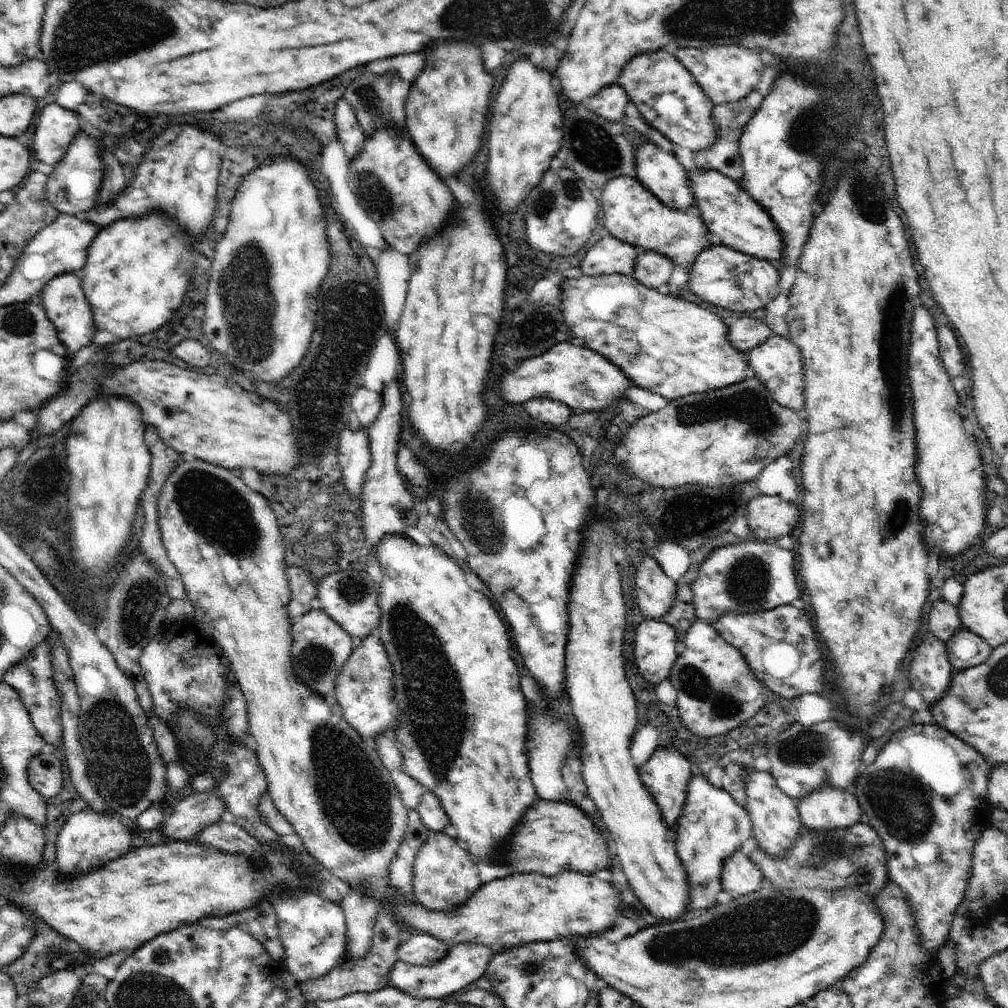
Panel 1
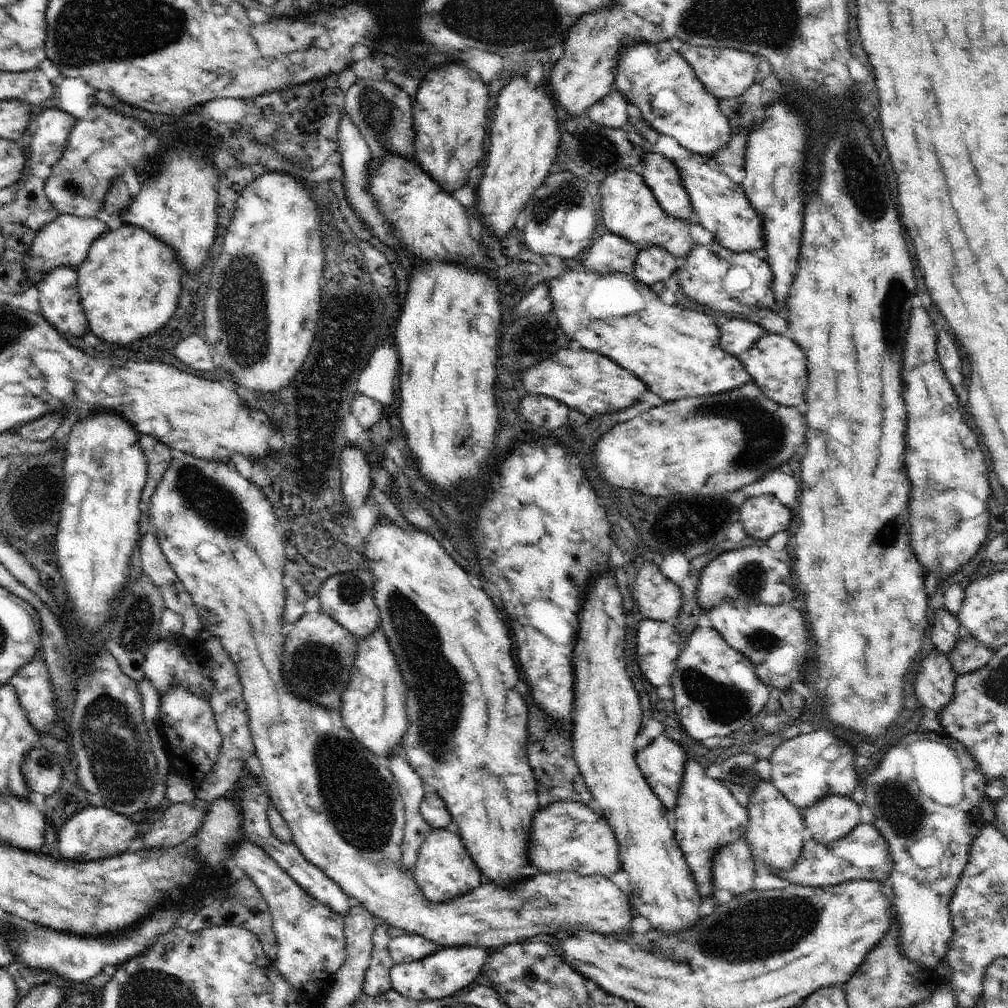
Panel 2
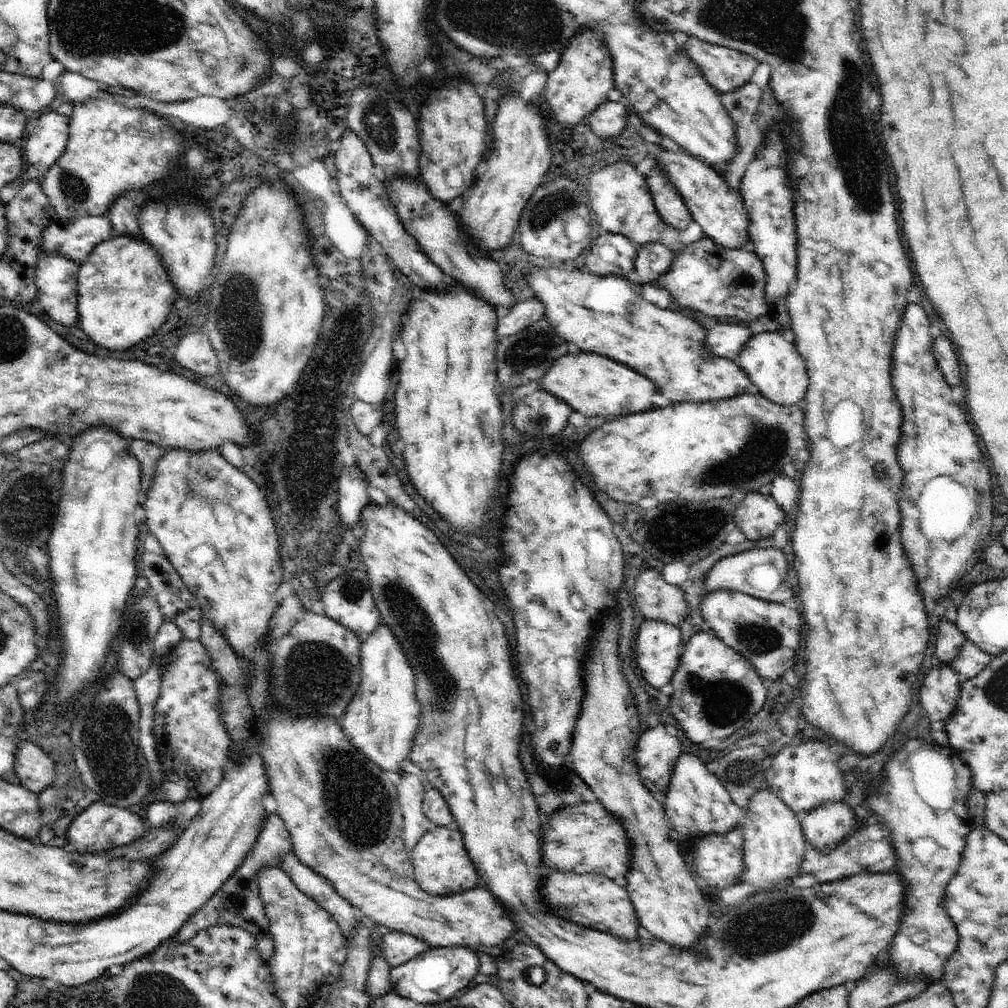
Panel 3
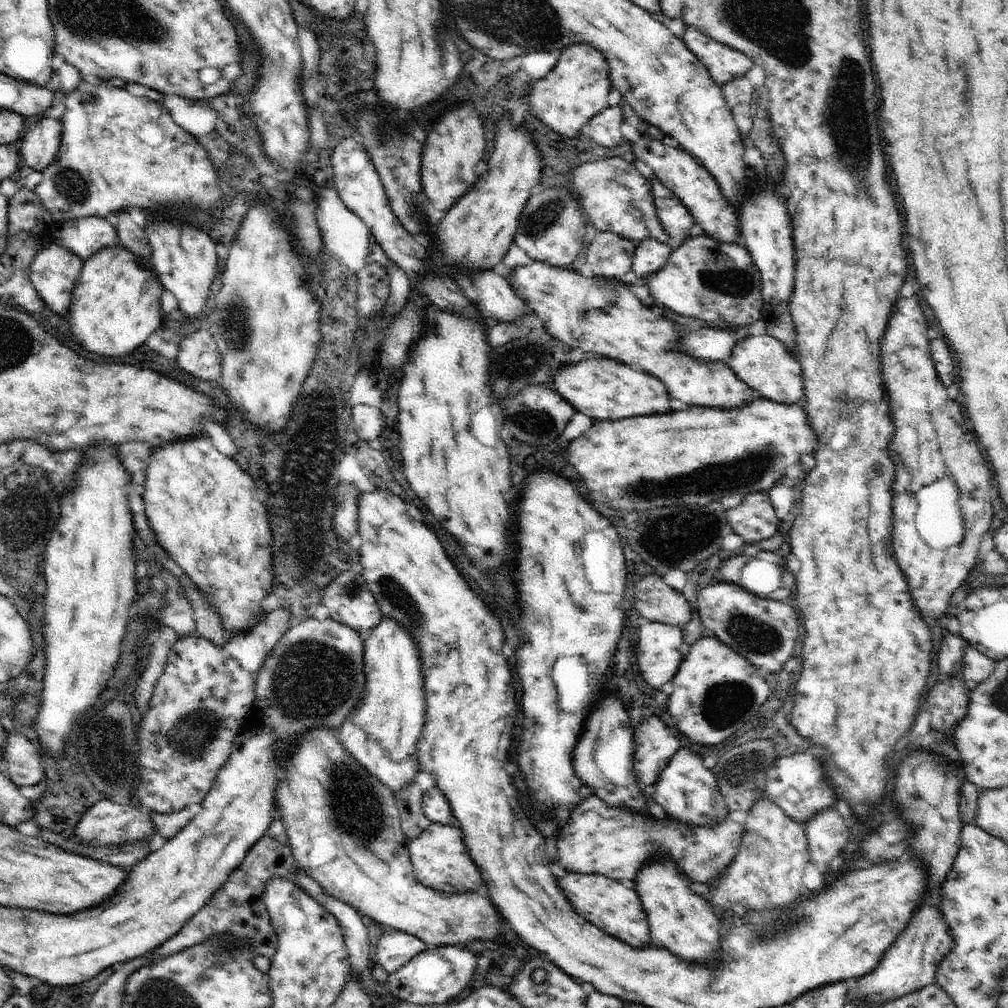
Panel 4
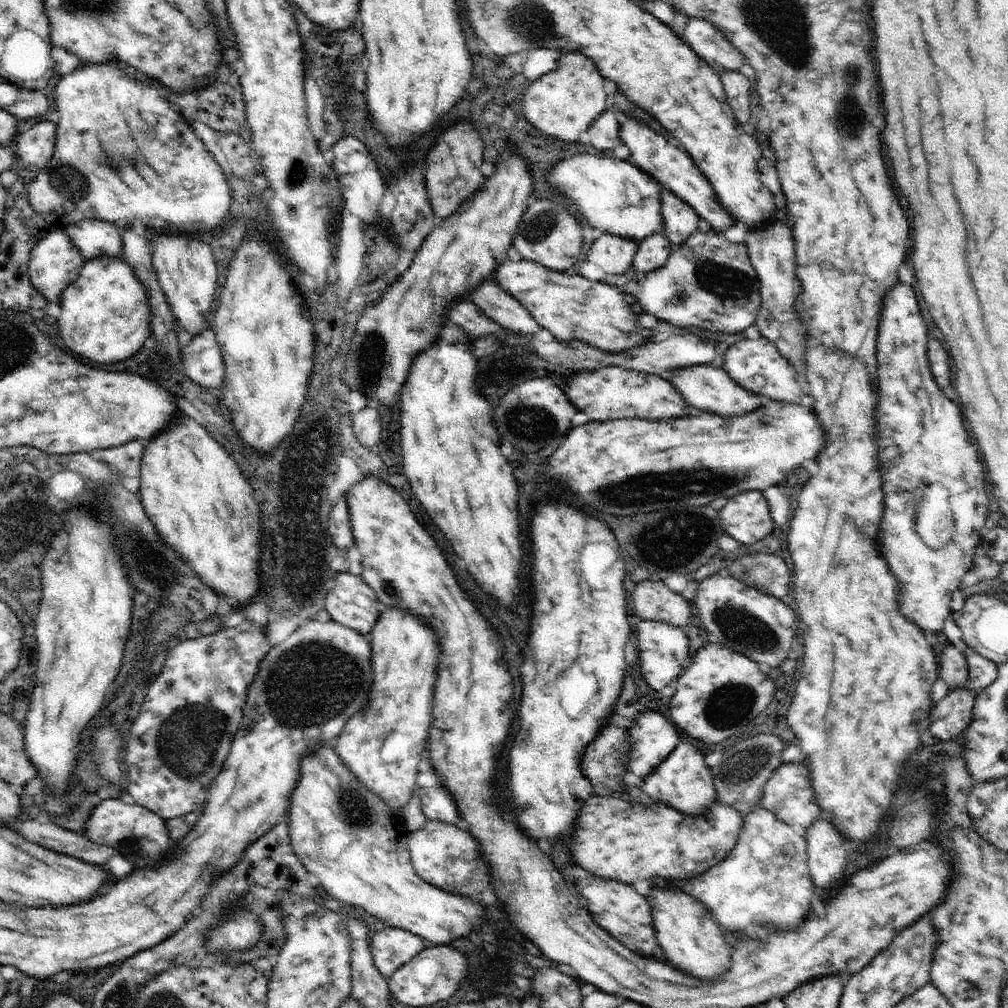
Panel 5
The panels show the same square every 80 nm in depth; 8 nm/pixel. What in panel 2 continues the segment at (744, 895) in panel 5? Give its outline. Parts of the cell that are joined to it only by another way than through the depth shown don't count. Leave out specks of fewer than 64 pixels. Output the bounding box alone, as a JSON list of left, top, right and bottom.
[745,780,807,871]

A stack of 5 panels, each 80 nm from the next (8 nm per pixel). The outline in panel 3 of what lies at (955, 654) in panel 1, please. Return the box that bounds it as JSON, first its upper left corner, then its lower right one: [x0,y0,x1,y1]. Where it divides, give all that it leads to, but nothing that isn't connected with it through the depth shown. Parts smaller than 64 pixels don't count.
[951,639,993,682]

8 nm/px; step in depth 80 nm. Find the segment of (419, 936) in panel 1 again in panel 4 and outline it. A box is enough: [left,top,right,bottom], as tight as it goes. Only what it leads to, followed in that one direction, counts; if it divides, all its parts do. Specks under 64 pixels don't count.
[373,931,430,975]

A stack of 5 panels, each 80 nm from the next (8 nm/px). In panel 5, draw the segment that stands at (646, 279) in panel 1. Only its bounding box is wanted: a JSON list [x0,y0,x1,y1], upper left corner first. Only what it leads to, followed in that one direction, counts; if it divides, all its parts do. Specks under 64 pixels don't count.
[632,233,674,275]

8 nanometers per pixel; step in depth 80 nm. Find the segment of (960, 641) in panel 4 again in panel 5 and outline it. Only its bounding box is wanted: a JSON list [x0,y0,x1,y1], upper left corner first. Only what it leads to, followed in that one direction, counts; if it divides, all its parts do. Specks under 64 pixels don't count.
[938,642,968,689]

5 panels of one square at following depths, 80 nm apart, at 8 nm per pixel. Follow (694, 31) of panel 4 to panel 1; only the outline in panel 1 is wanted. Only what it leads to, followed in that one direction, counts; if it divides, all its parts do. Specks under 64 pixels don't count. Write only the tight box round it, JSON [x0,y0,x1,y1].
[673,46,764,105]

